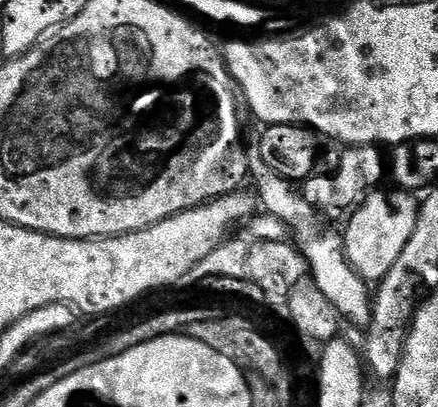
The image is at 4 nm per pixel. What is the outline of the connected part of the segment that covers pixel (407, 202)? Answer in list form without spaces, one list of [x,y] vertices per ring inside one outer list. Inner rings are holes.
[[[374,191],[352,210],[349,222],[343,228],[345,254],[351,267],[364,281],[376,283],[381,281],[395,267],[395,259],[407,247],[407,239],[415,231],[419,201],[414,194],[404,191],[381,193]]]

